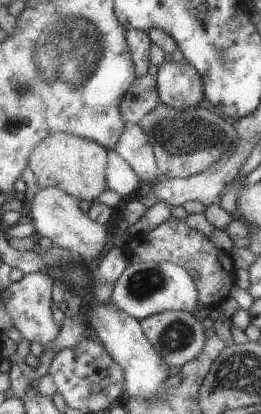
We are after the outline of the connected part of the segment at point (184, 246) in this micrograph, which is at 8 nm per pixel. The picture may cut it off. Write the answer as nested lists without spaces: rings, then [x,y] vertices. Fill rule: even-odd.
[[[168,218],[152,231],[126,236],[123,242],[122,251],[127,255],[128,263],[166,261],[186,269],[194,280],[198,303],[205,308],[220,305],[229,297],[229,290],[235,285],[231,255],[218,250],[202,233],[190,229],[184,220]]]

